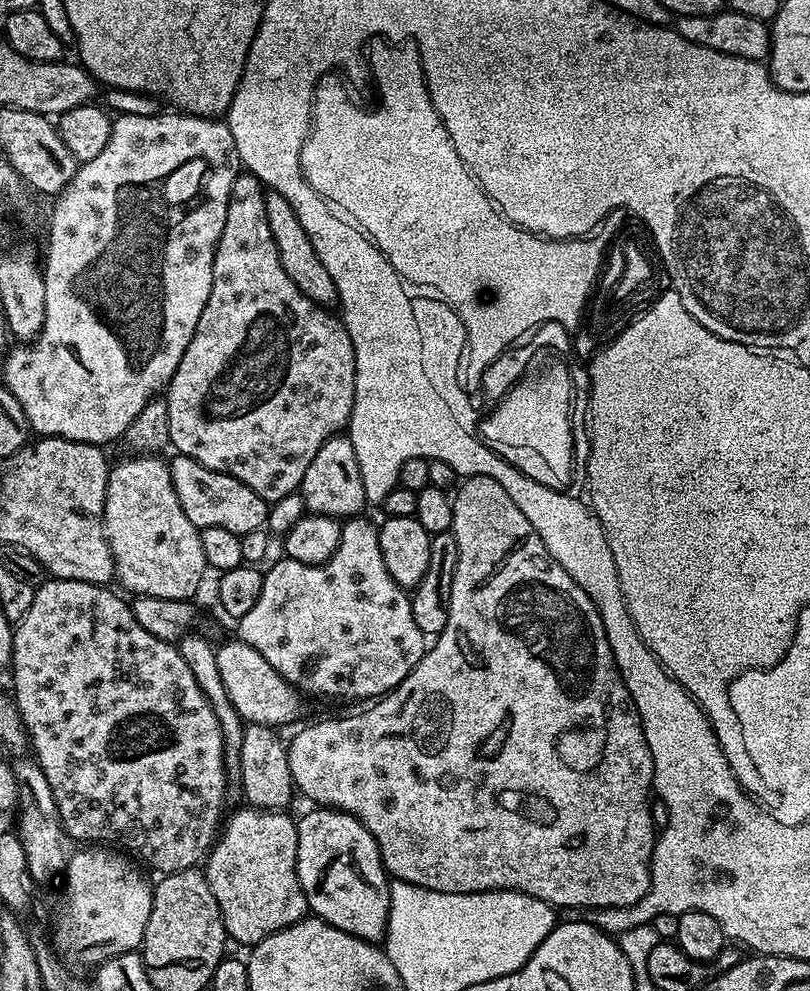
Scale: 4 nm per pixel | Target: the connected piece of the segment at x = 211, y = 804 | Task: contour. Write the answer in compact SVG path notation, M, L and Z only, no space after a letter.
M45 579L44 583L36 588L34 602L30 602L26 618L15 621L14 624L10 692L20 711L24 728L28 732L30 750L35 753L32 753L34 760L40 765L42 774L46 774L50 790L54 790L58 814L73 841L115 842L133 857L141 856L150 867L157 868L157 873L160 874L194 868L207 857L222 822L220 814L224 810L224 795L228 792L230 779L230 773L224 767L224 735L206 694L202 692L198 682L194 682L190 666L186 666L186 661L182 659L179 647L162 638L154 638L150 630L142 630L142 626L138 626L138 618L134 618L131 603L127 599L124 601L122 597L115 596L112 590L111 587L90 582Z

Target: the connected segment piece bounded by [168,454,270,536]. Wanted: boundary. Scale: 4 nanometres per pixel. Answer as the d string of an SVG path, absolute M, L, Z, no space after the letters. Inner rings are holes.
M173 455L168 469L174 482L174 494L178 494L178 502L182 502L182 510L190 522L198 529L220 526L222 530L230 530L241 536L250 530L265 527L268 522L269 501L263 500L250 486L238 482L225 472L210 470L189 456Z

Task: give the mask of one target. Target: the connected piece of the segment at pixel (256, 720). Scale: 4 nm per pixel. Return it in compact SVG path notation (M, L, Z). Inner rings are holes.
M233 638L216 648L218 674L222 674L222 686L226 686L226 694L238 710L240 719L248 724L261 724L267 728L279 729L280 724L288 724L300 716L301 693L292 684L288 684L254 646L245 640Z

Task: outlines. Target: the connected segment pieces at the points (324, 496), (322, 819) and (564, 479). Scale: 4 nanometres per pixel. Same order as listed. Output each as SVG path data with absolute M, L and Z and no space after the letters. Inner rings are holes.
M337 434L322 442L318 454L314 454L314 462L310 462L302 478L298 495L304 499L305 509L318 516L351 518L365 511L362 474L358 470L358 458L354 458L354 446L348 441L347 435Z
M316 806L304 817L299 817L298 830L298 858L296 859L296 873L298 882L306 894L309 913L317 920L324 920L330 926L342 930L359 940L369 942L383 941L384 933L388 930L388 911L390 910L390 877L380 861L380 851L366 826L358 822L345 812L338 812L335 808Z
M533 347L531 352L534 366L522 368L520 377L505 390L492 413L479 417L478 436L490 451L522 470L522 474L551 484L559 492L568 492L568 483L585 479L584 467L588 465L588 382L566 382L564 368L558 362L550 360L544 350Z

